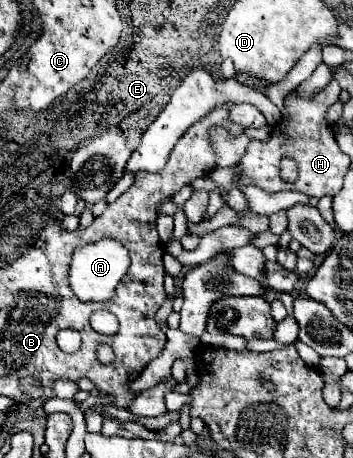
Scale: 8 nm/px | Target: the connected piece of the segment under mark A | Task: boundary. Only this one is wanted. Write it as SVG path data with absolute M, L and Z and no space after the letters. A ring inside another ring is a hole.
M101 239L83 247L77 247L71 255L71 269L69 269L69 285L73 289L73 293L77 295L79 301L83 303L105 303L115 295L115 287L119 285L119 281L125 277L125 273L129 271L131 259L129 259L129 251L125 245L121 245L121 241L117 239Z

